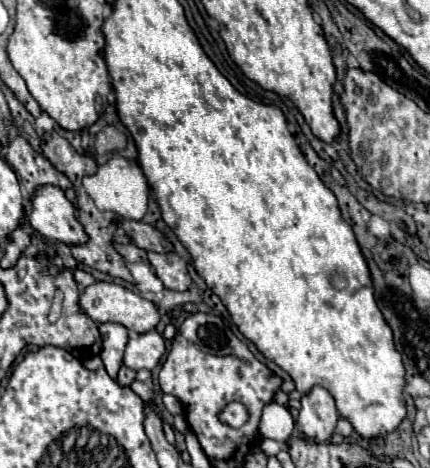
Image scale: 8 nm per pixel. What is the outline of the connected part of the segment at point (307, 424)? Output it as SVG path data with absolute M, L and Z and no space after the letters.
M314 387L310 395L300 399L300 415L296 419L298 429L306 439L312 441L328 441L336 429L338 411L332 395L324 387Z

